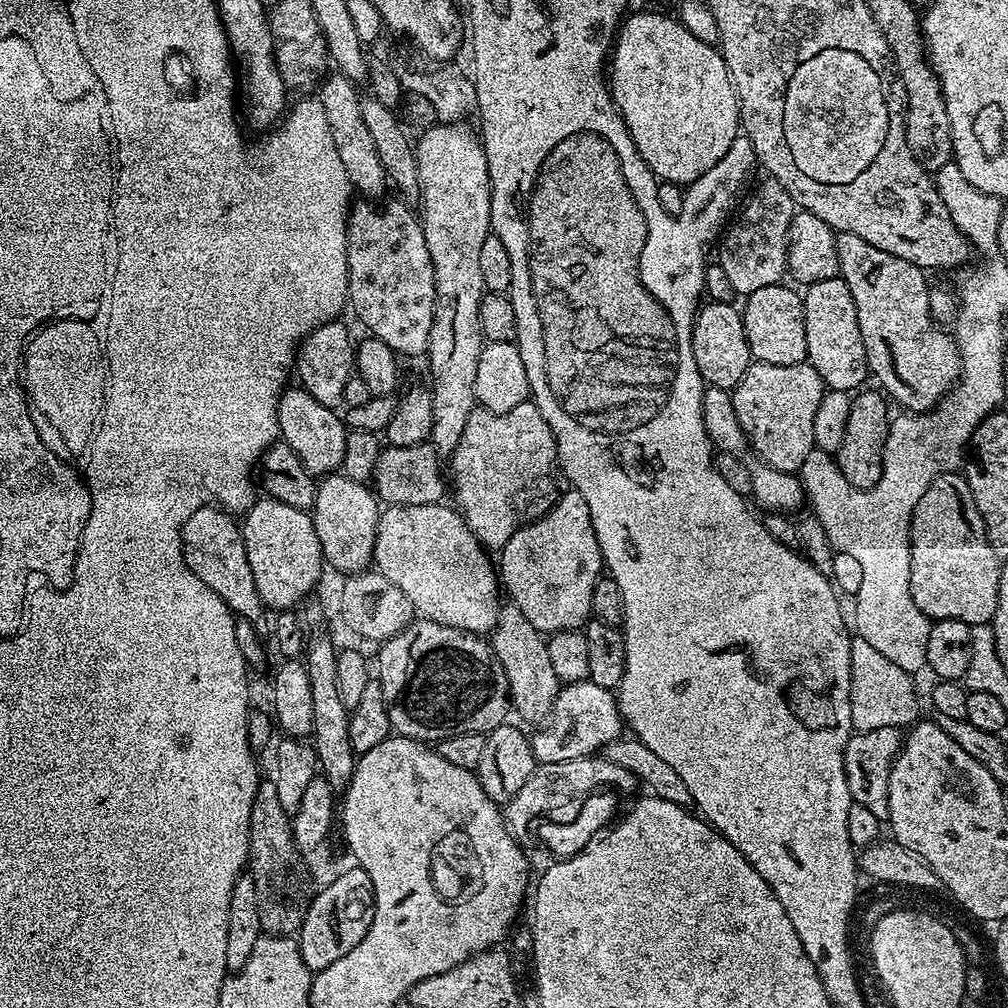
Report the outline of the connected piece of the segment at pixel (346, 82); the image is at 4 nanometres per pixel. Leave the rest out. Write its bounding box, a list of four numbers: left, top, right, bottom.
[318,71,390,202]

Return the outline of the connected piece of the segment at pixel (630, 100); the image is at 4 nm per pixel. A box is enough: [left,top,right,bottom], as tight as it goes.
[610,12,741,186]

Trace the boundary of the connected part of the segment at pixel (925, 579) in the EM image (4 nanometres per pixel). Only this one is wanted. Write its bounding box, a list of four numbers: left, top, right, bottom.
[910,472,1002,626]

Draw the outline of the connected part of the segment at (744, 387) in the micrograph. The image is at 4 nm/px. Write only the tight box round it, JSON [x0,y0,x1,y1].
[731,362,825,473]

